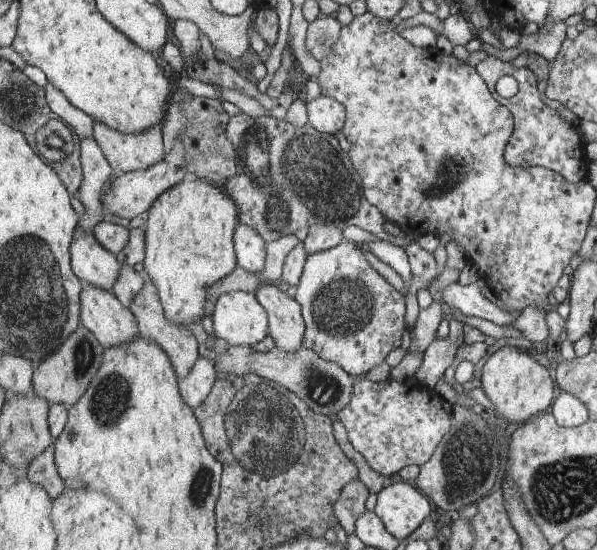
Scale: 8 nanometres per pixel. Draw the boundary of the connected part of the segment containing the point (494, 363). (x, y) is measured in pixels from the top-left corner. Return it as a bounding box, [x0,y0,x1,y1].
[480,346,554,428]

